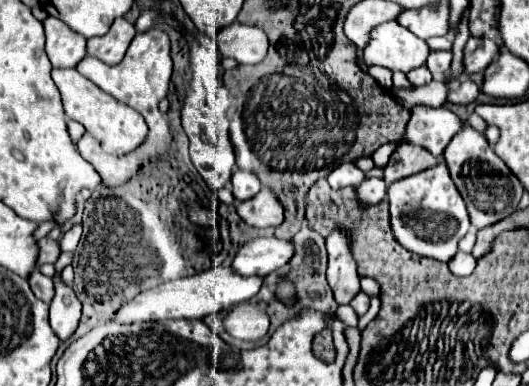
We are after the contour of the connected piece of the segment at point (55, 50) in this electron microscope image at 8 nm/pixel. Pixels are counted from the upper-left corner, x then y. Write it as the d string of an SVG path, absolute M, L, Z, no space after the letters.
M47 18L43 22L45 36L47 36L47 56L53 64L53 68L75 68L81 58L85 58L85 38L75 34L73 30L67 30L63 22L57 18Z

